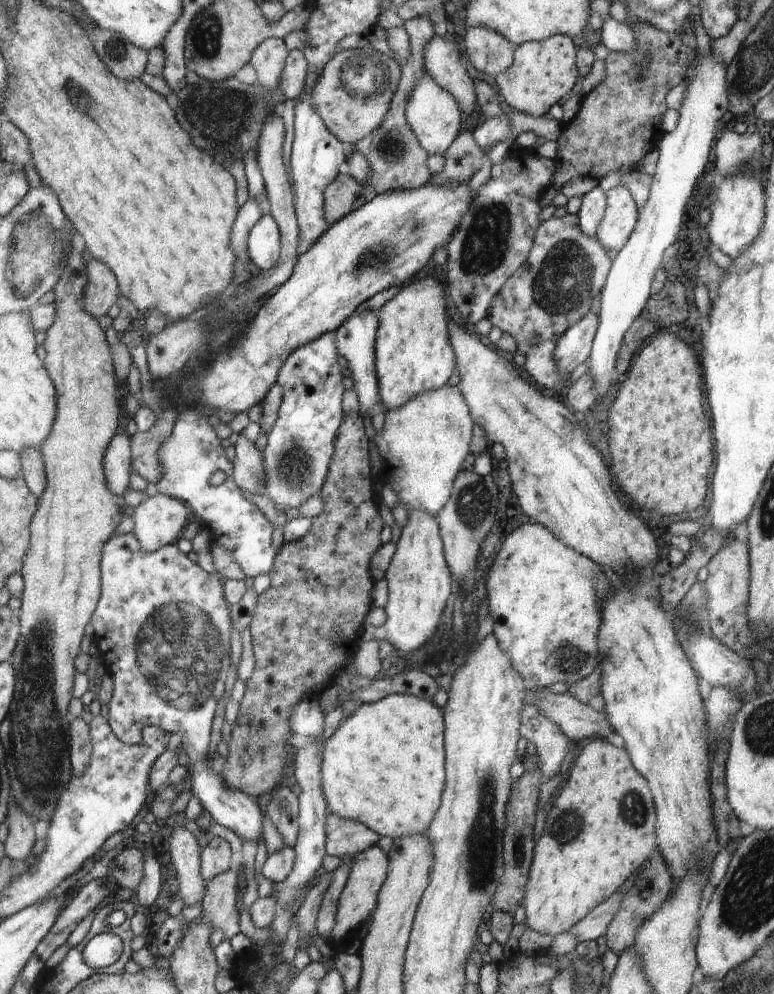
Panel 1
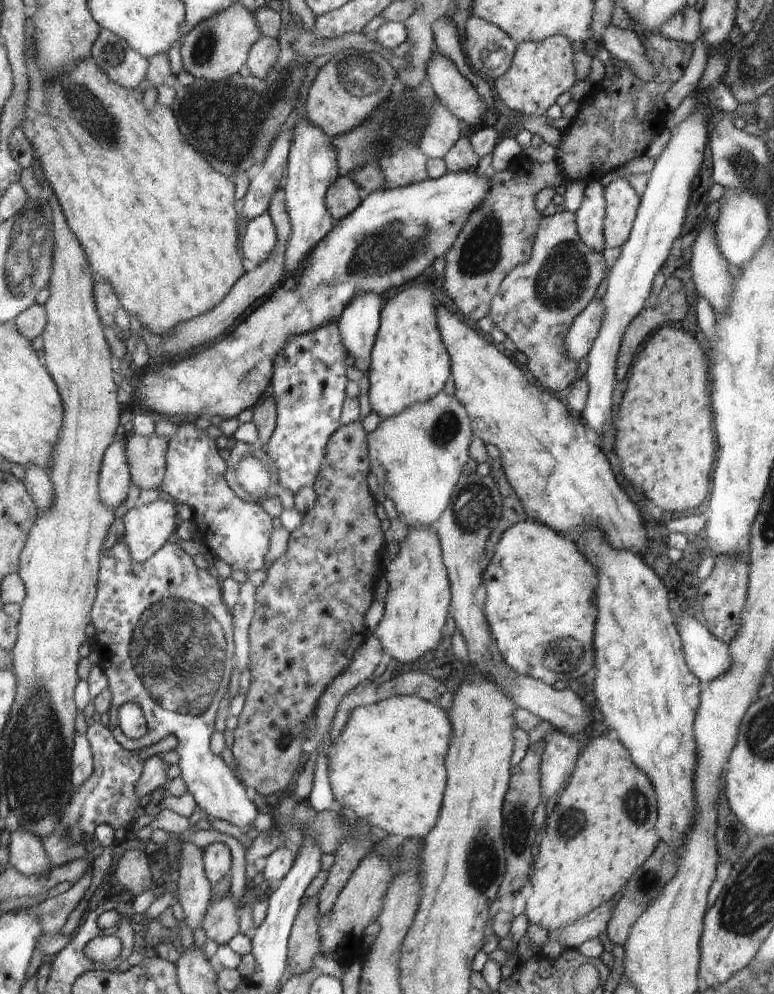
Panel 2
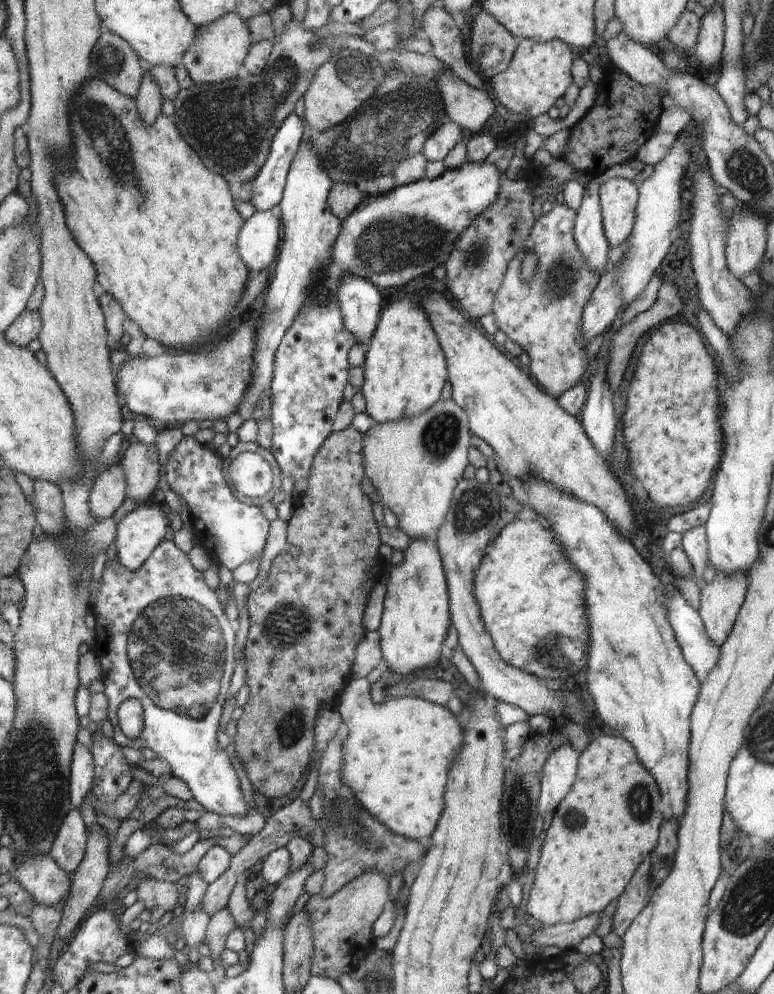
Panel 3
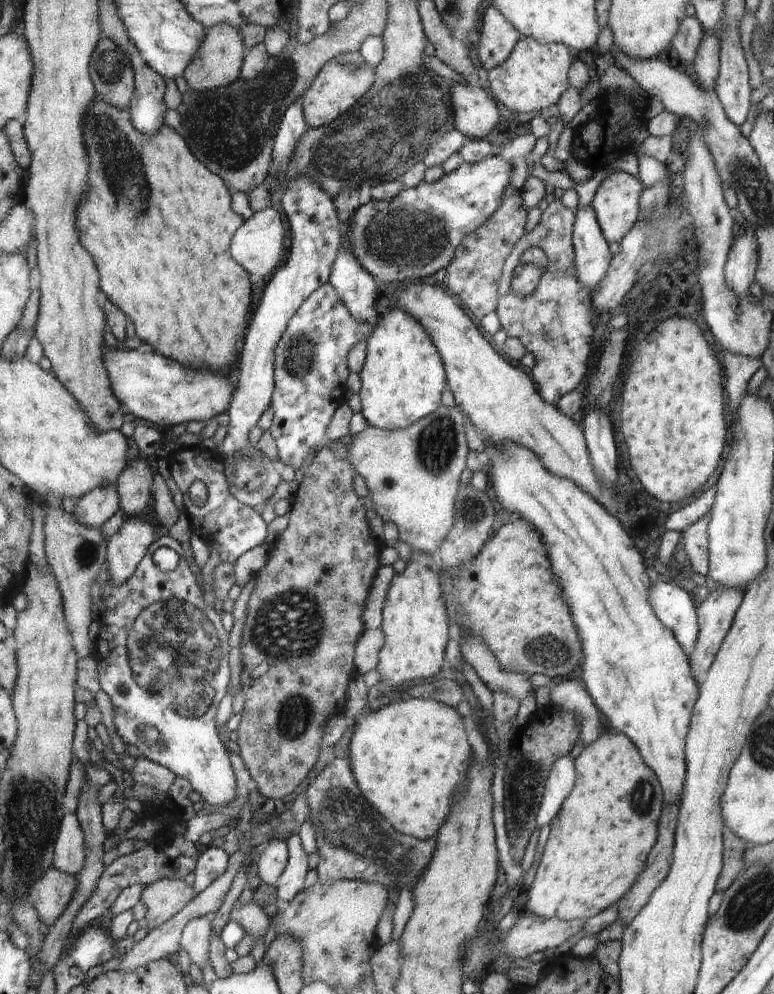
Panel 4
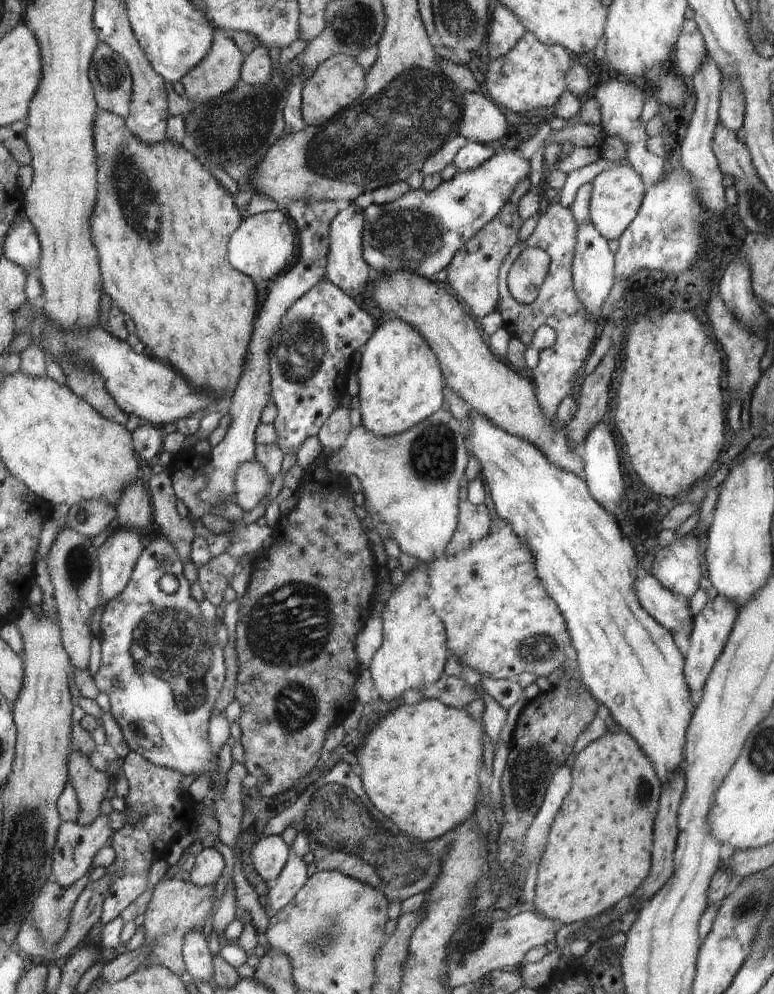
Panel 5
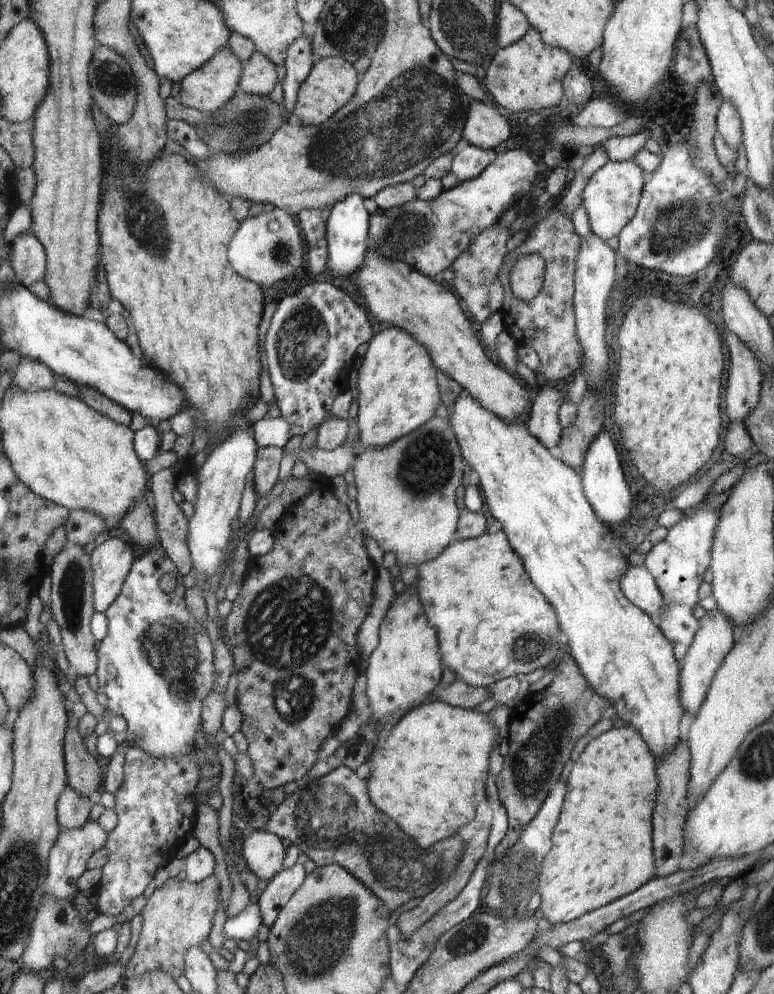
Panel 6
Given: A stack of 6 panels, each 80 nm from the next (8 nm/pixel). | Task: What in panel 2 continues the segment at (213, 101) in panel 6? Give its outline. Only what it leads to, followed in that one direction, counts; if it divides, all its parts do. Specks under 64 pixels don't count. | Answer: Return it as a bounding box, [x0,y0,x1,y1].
[178,4,261,81]

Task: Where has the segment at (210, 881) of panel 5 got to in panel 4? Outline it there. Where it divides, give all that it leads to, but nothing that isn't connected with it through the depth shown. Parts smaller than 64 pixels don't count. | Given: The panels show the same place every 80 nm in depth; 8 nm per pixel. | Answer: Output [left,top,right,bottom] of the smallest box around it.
[194,846,229,892]

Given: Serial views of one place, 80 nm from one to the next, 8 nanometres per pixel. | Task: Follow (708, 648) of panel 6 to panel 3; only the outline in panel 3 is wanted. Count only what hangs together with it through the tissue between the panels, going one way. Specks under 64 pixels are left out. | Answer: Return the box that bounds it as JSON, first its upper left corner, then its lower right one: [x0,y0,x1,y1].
[698,574,748,646]

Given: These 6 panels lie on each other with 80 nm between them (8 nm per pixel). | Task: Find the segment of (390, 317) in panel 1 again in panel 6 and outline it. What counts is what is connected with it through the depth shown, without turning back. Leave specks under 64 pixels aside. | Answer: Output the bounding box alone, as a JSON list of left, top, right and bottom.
[355,326,440,448]

